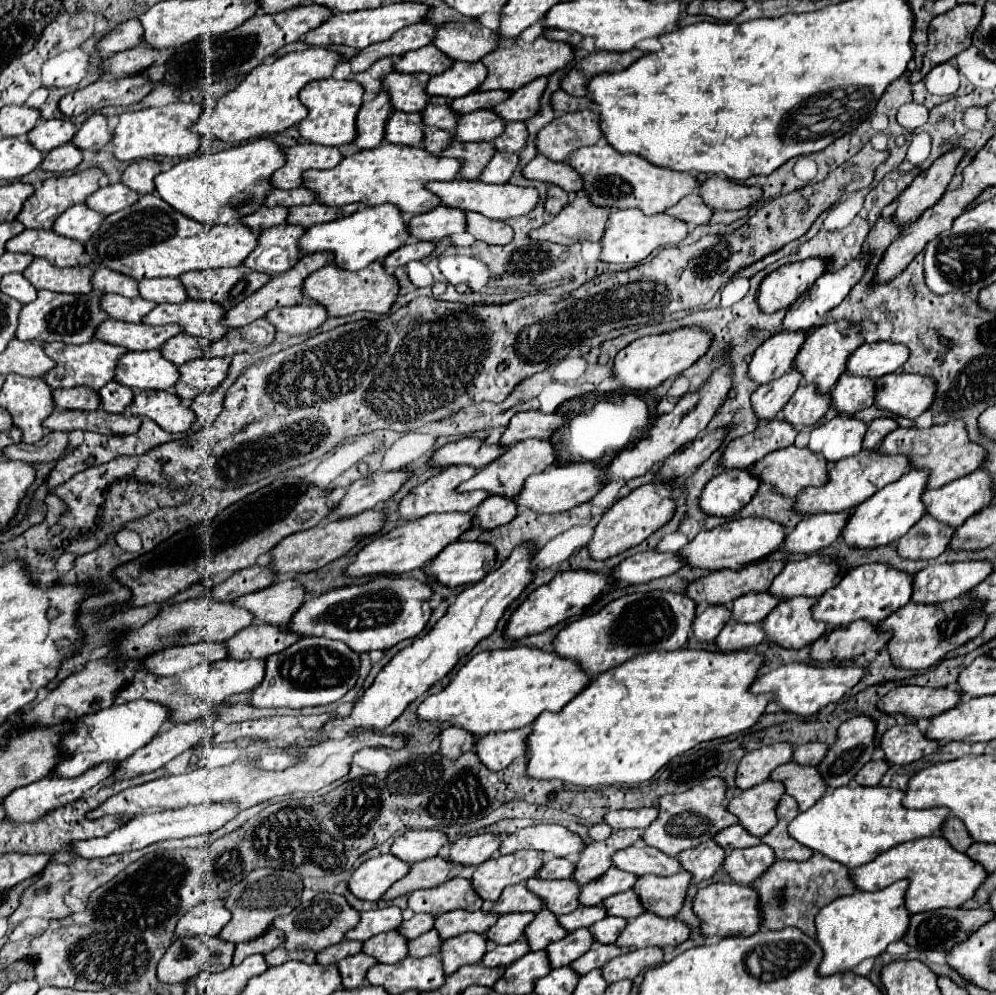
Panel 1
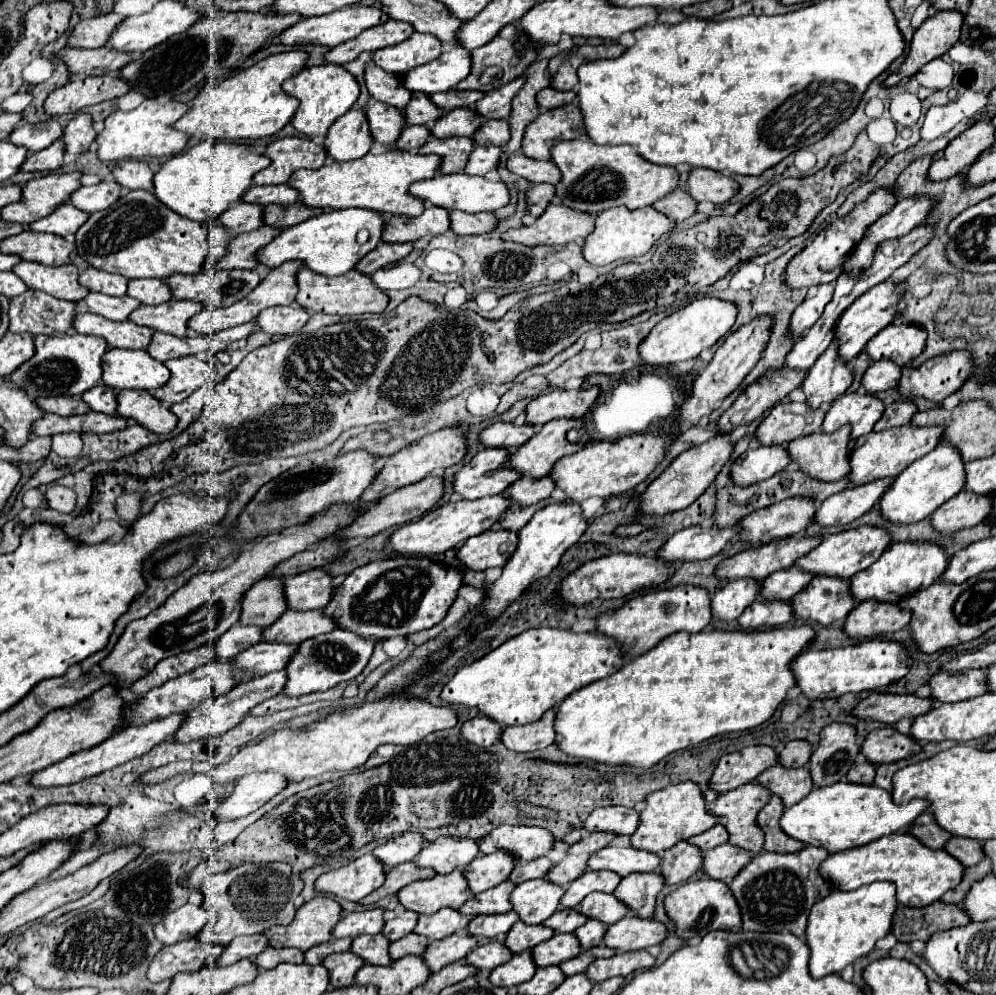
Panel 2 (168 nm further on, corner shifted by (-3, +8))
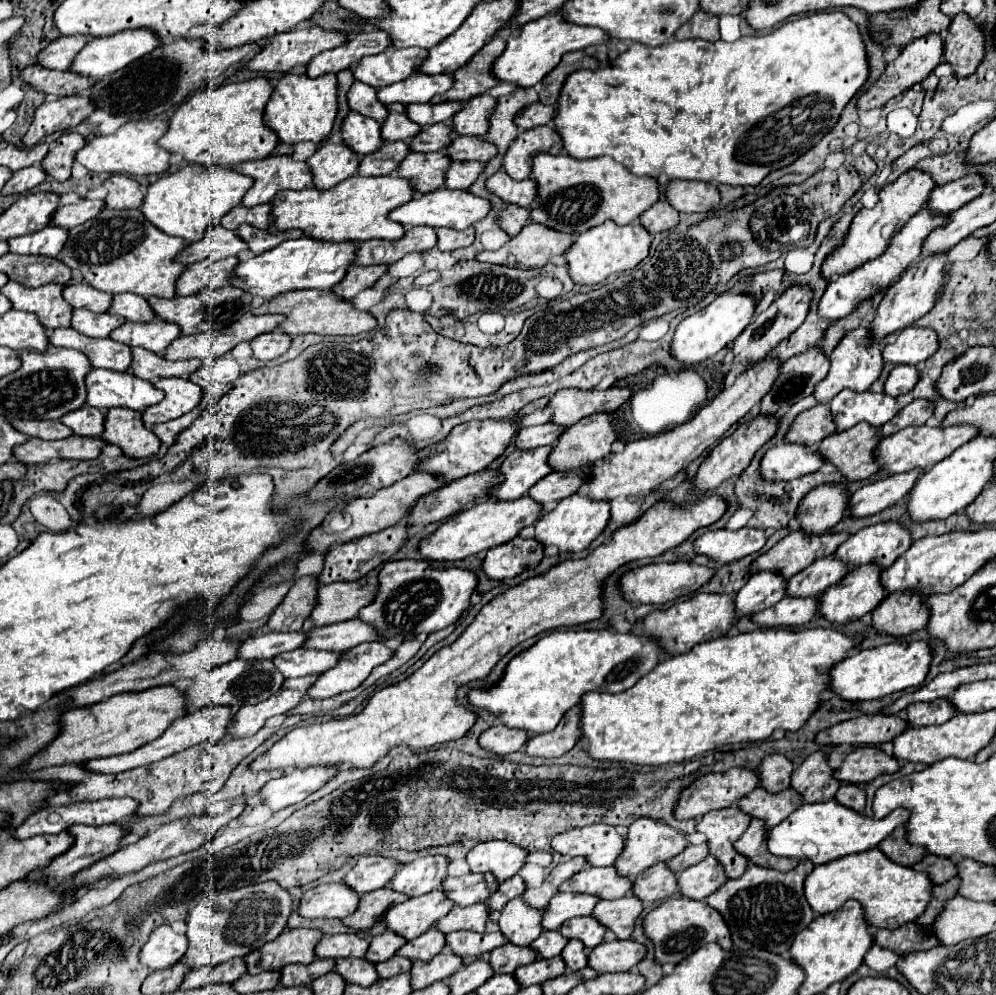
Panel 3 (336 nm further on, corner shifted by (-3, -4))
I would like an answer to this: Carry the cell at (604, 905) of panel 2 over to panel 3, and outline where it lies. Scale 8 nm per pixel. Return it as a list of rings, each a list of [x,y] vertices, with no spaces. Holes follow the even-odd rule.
[[[590,916],[586,918],[572,918],[568,922],[564,922],[558,932],[568,938],[568,940],[580,940],[584,944],[586,950],[592,950],[594,946],[598,946],[602,942],[604,936],[604,928],[600,928],[600,924],[596,924],[596,920],[590,920]]]

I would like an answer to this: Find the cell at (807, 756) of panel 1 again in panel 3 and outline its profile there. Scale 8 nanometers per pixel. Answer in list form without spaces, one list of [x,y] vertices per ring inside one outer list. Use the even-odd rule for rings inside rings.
[[[770,754],[758,766],[760,786],[772,794],[782,792],[790,786],[790,774],[794,766],[784,754]]]

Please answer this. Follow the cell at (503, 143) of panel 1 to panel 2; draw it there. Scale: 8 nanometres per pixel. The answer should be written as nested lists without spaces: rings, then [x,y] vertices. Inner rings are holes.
[[[486,120],[482,128],[474,134],[474,142],[478,146],[504,146],[510,140],[510,124],[506,120]]]

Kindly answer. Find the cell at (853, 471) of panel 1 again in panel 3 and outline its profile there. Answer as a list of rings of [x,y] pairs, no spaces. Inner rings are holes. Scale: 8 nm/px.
[[[922,424],[922,426],[908,426],[908,428],[902,428],[900,432],[880,440],[880,446],[876,450],[876,462],[880,464],[880,470],[884,474],[908,472],[912,468],[926,468],[926,470],[930,470],[940,460],[948,458],[956,448],[960,448],[962,444],[966,444],[974,436],[978,436],[978,432],[980,430],[976,426],[972,426],[972,424],[958,424],[958,426],[948,426],[948,428],[942,428],[942,426],[930,428],[926,424]]]

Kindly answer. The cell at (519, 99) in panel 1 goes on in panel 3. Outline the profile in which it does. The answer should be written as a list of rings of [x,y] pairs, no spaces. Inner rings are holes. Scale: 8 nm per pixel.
[[[474,96],[472,100],[462,102],[462,108],[452,116],[452,130],[462,136],[484,136],[494,106],[496,98],[492,96]]]

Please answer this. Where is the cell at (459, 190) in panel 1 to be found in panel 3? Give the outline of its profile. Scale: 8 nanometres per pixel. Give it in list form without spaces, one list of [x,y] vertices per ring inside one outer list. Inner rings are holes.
[[[438,188],[434,192],[422,194],[412,198],[410,202],[406,202],[404,206],[394,208],[388,218],[402,224],[402,226],[432,226],[432,228],[454,228],[454,230],[464,230],[468,226],[472,226],[476,220],[484,218],[490,210],[490,202],[484,198],[476,198],[474,194],[466,192],[466,190],[448,190],[448,188]]]

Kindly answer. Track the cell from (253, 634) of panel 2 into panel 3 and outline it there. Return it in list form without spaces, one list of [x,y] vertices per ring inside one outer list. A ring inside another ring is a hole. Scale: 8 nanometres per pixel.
[[[304,630],[300,632],[264,632],[244,642],[238,652],[238,658],[244,658],[244,660],[272,658],[282,652],[302,648],[306,640],[308,640],[308,634]]]

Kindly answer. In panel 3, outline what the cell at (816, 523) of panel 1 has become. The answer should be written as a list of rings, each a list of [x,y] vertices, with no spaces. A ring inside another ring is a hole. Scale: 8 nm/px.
[[[914,468],[912,472],[902,472],[902,474],[890,474],[884,476],[876,482],[870,482],[856,490],[850,500],[852,514],[856,518],[872,516],[876,512],[882,512],[888,506],[898,504],[904,500],[904,496],[914,488],[916,480],[924,474],[922,468]]]

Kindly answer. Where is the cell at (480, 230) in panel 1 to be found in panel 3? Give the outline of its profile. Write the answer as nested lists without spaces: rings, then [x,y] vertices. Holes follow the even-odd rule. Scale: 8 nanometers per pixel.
[[[470,226],[470,228],[460,230],[460,232],[456,232],[452,228],[438,228],[436,236],[438,236],[436,248],[442,252],[452,252],[458,248],[466,248],[474,242],[474,228]]]

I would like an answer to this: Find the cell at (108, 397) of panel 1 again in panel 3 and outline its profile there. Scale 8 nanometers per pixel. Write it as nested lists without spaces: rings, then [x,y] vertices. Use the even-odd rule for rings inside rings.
[[[78,408],[76,412],[68,412],[58,422],[68,426],[76,436],[100,436],[100,428],[104,426],[104,412],[98,408]]]

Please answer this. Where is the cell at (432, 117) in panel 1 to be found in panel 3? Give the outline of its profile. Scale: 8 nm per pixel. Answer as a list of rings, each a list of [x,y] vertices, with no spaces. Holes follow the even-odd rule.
[[[388,104],[388,118],[382,122],[382,138],[384,142],[408,142],[416,132],[420,132],[418,124],[412,124],[406,116],[406,106],[402,104]]]

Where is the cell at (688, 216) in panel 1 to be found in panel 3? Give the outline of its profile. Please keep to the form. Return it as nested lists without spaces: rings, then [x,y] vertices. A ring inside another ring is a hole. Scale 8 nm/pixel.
[[[662,198],[656,204],[652,204],[646,212],[642,212],[642,216],[638,220],[650,234],[656,234],[656,232],[674,228],[680,220],[680,214]]]

